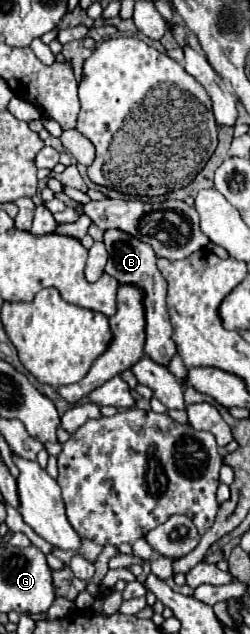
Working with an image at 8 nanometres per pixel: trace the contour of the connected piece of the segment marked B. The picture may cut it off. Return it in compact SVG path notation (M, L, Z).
M110 229L104 233L104 245L110 255L104 271L112 275L120 285L132 285L144 291L144 317L146 317L144 353L158 365L168 365L172 355L176 353L176 345L172 341L172 325L166 309L166 279L156 269L156 253L152 251L150 245L118 229Z

